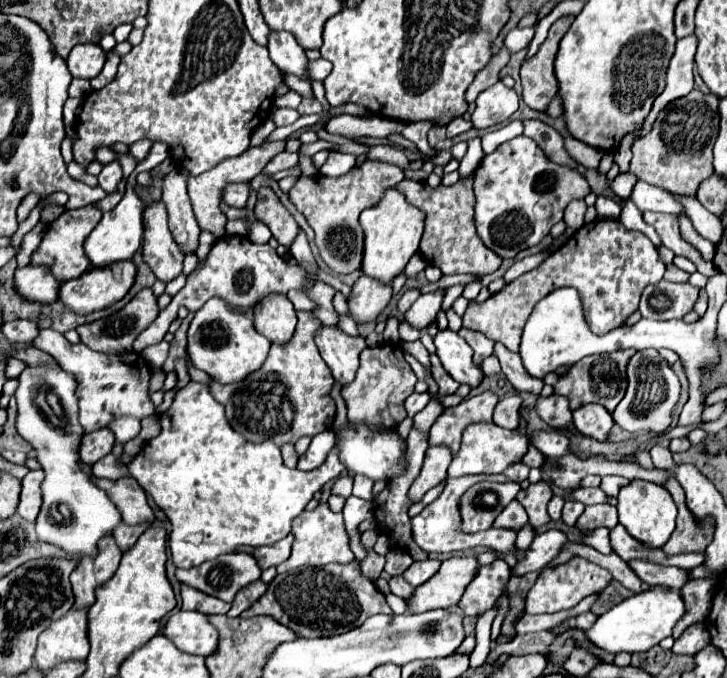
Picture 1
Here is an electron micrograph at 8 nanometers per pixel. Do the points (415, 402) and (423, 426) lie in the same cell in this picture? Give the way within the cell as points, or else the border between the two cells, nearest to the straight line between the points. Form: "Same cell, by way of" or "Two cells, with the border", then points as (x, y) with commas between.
Two cells, with the border (413, 419), (414, 416), (416, 416), (416, 414), (418, 414), (427, 406), (431, 399)

